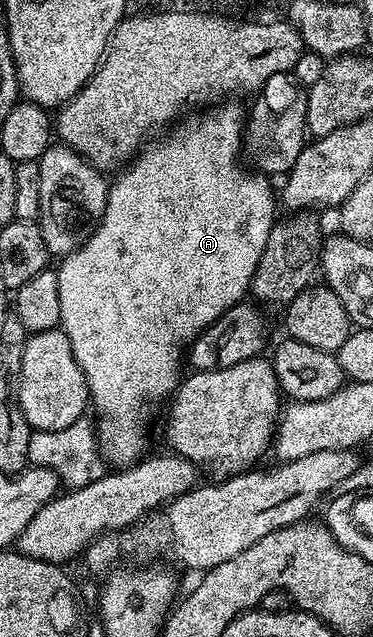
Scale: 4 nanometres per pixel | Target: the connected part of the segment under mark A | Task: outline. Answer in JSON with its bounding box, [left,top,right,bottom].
[56,105,276,467]

